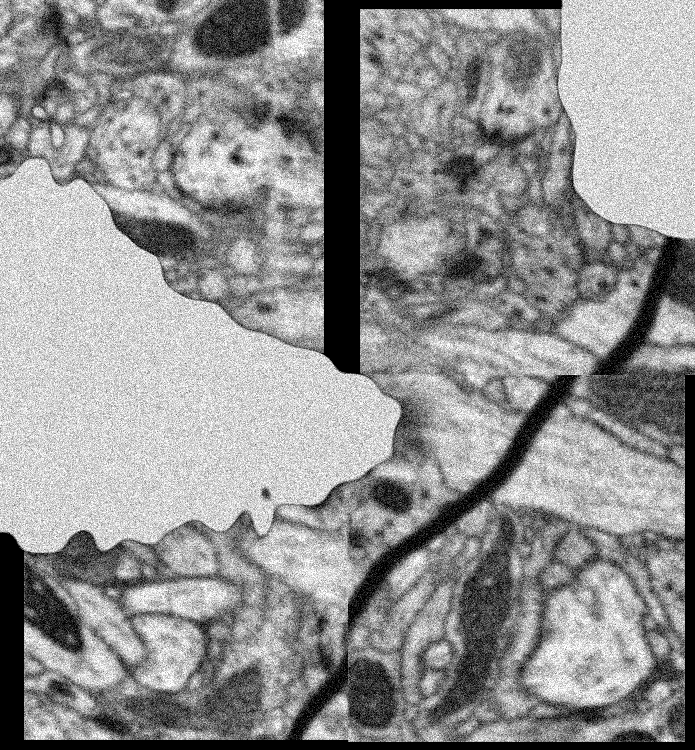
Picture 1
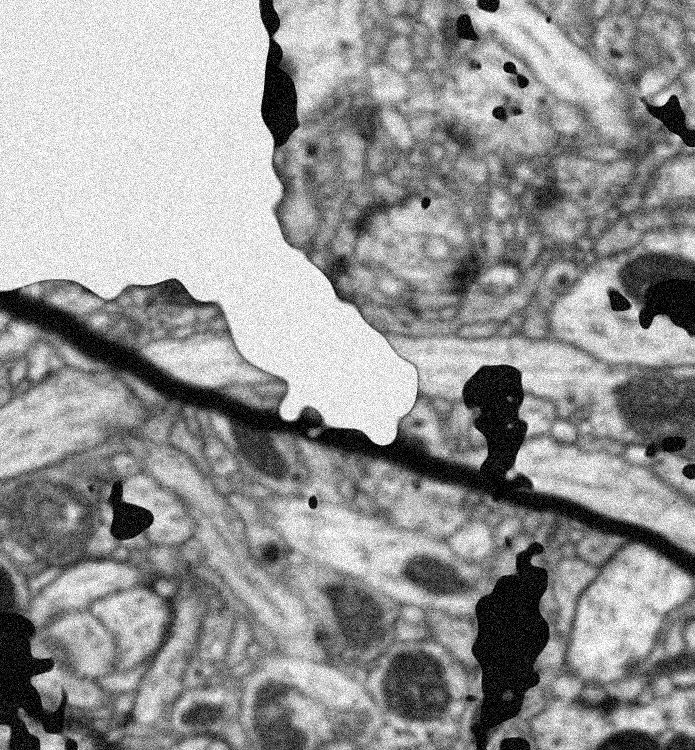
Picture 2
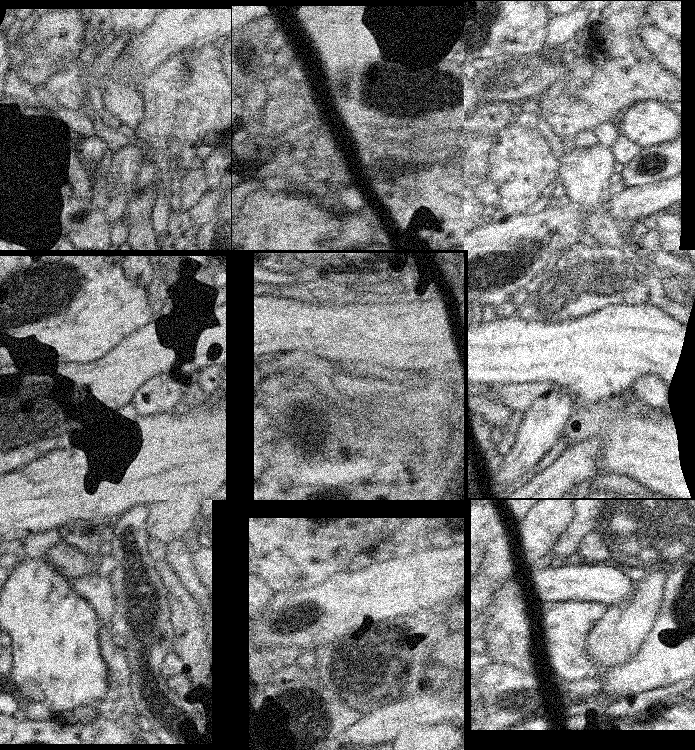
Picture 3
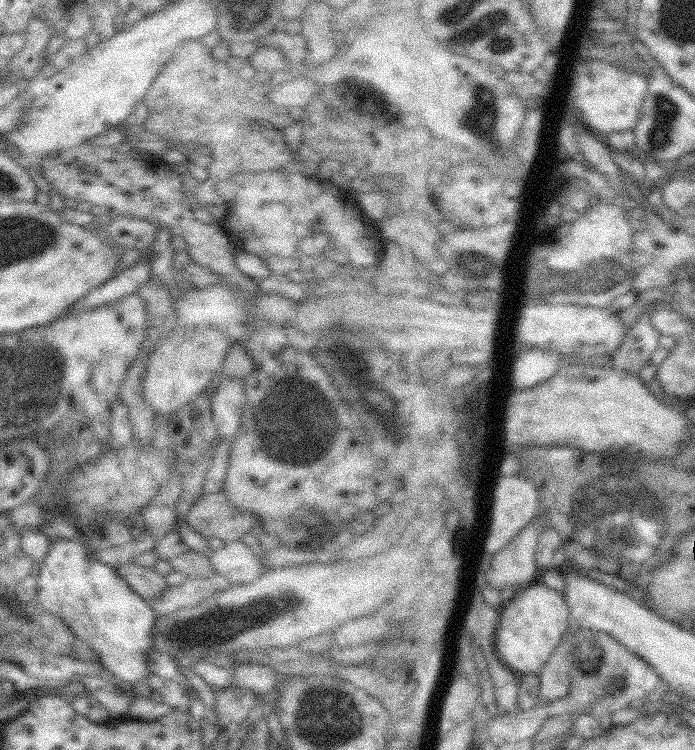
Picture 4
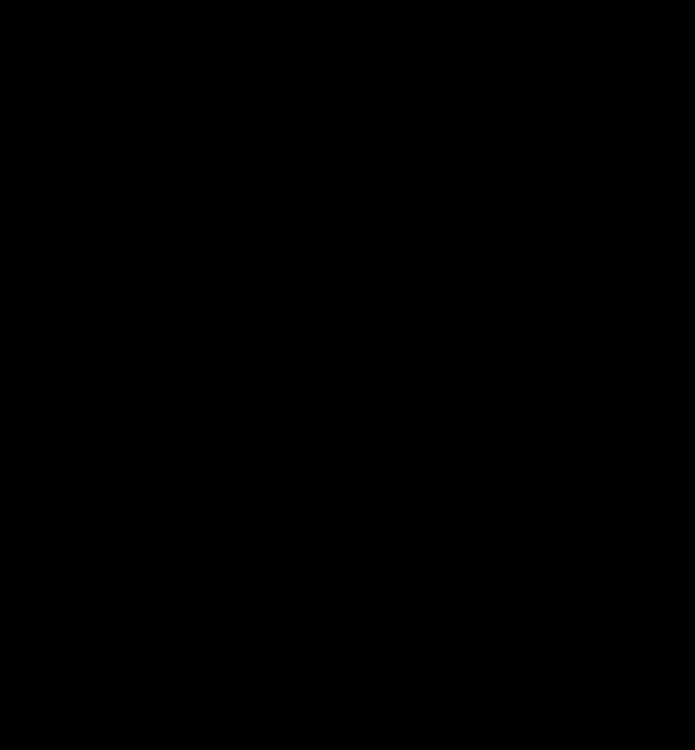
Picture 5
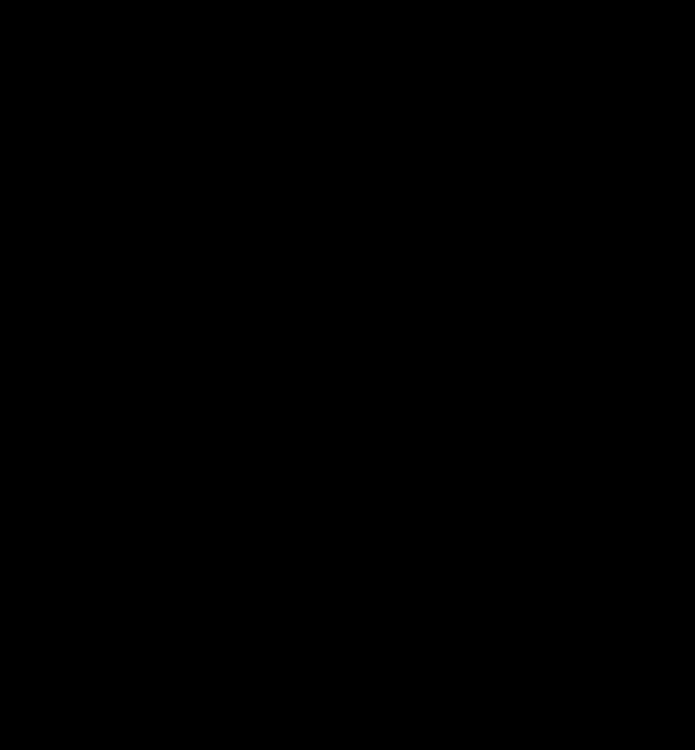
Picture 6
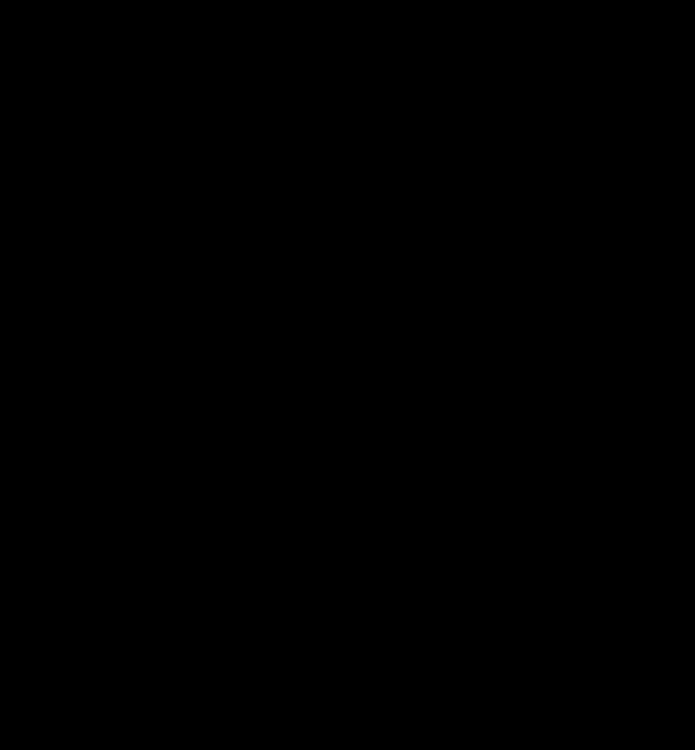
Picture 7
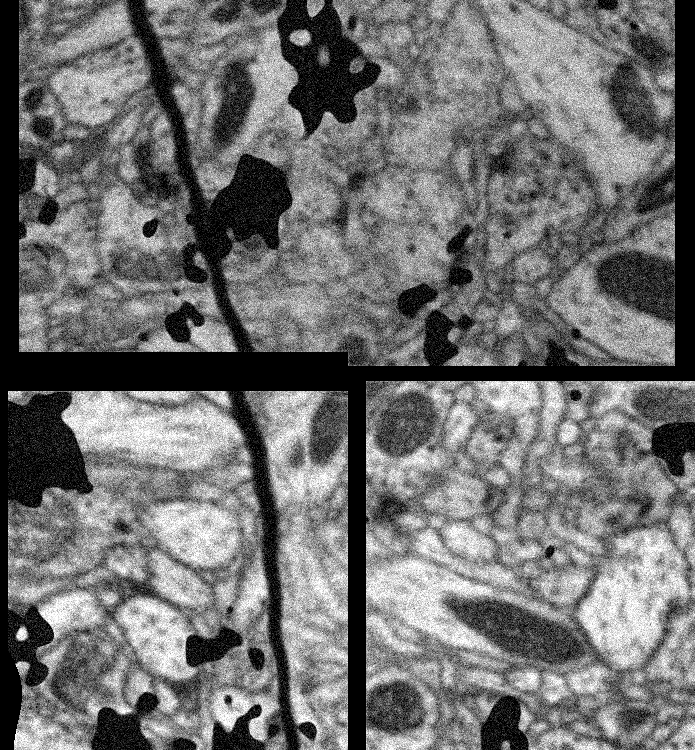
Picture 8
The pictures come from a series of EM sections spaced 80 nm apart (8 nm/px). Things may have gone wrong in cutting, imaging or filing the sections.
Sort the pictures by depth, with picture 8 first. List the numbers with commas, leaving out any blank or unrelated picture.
8, 4, 2, 3, 1

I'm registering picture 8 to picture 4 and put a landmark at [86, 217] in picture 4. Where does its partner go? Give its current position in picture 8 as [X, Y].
[567, 250]

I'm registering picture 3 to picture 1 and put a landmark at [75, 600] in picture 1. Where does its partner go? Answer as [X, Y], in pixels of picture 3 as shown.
[666, 586]

